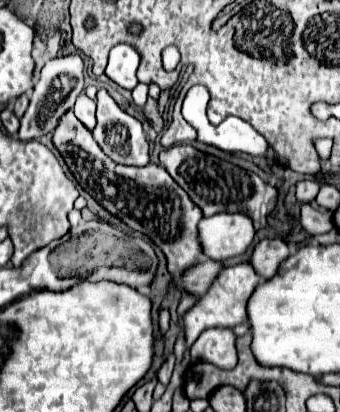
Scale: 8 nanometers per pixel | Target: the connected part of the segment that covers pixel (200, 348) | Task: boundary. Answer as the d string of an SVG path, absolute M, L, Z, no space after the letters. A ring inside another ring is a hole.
M228 328L204 330L190 348L190 366L204 360L220 368L234 368L238 361L236 334Z

